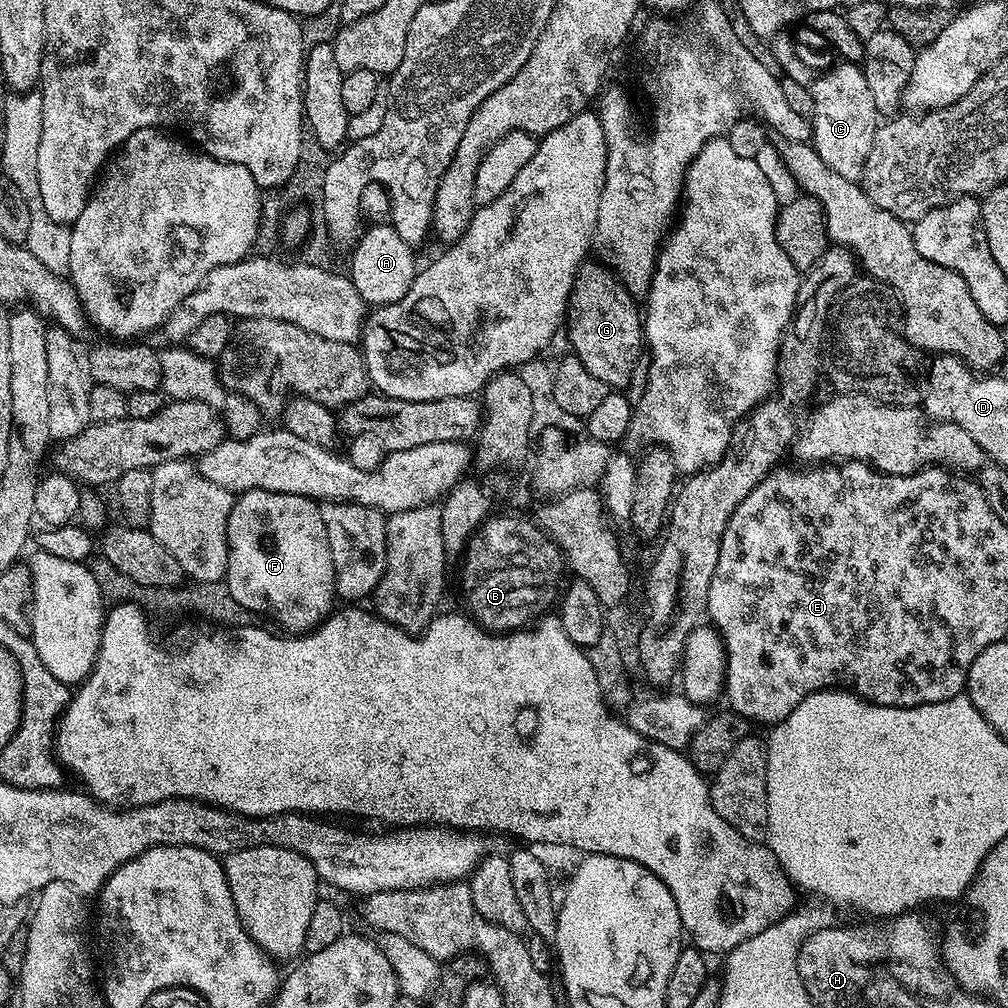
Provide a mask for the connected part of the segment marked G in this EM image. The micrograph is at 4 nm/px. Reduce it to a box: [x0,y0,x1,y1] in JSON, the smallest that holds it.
[566,261,644,390]

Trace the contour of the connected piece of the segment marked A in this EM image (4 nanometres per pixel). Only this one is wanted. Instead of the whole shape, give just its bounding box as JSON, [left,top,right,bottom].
[350,222,418,306]

